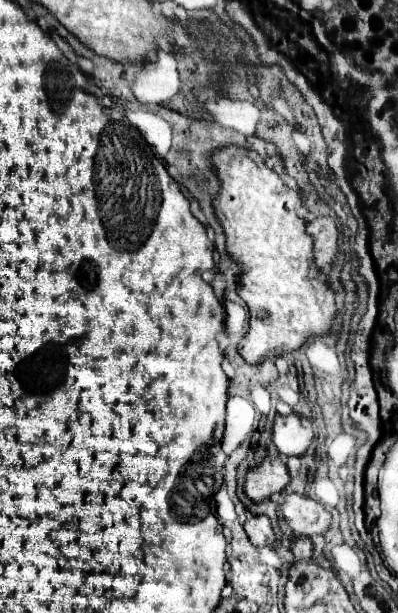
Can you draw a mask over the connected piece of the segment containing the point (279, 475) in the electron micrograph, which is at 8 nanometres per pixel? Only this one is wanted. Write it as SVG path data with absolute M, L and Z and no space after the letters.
M264 459L246 473L244 493L252 501L264 501L272 493L280 493L290 481L290 473L282 459Z

